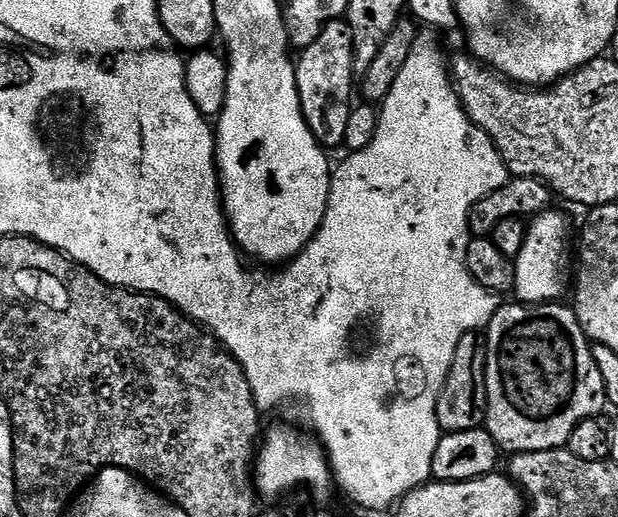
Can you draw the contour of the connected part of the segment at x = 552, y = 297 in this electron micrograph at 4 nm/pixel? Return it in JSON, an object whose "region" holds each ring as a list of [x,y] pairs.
{"region":[[[543,213],[529,220],[526,229],[524,249],[514,260],[516,277],[512,287],[519,300],[523,303],[556,303],[563,298],[562,294],[572,283],[572,255],[566,252],[570,243],[570,223],[562,215]]]}

